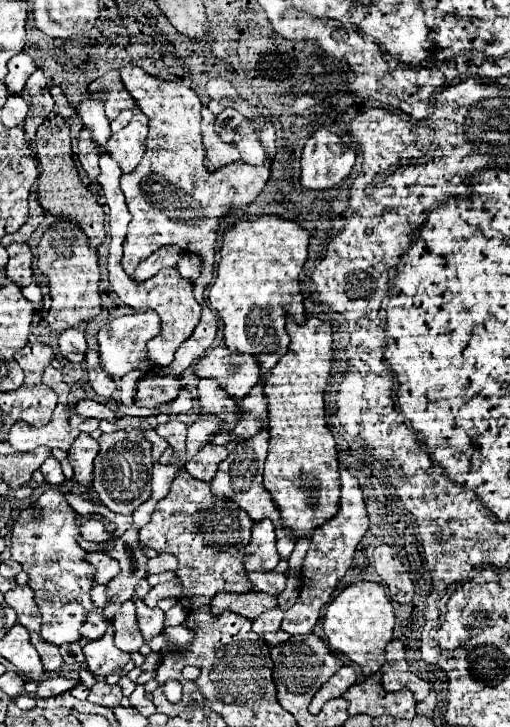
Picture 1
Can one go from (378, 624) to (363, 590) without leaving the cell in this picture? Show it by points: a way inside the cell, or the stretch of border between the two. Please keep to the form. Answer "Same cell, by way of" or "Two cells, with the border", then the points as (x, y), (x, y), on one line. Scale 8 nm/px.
Same cell, by way of (372, 607)

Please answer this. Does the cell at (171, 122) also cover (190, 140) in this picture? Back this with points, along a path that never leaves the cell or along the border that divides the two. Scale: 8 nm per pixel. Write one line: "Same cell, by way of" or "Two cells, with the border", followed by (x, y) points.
Same cell, by way of (183, 129)

